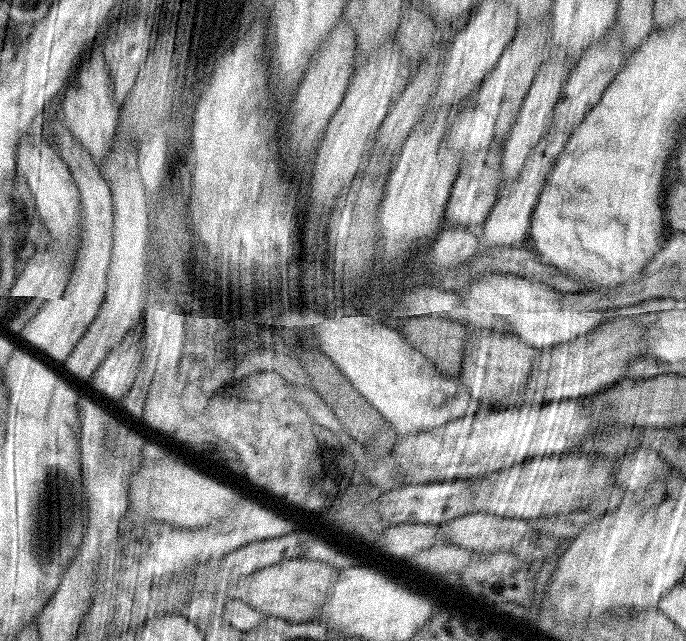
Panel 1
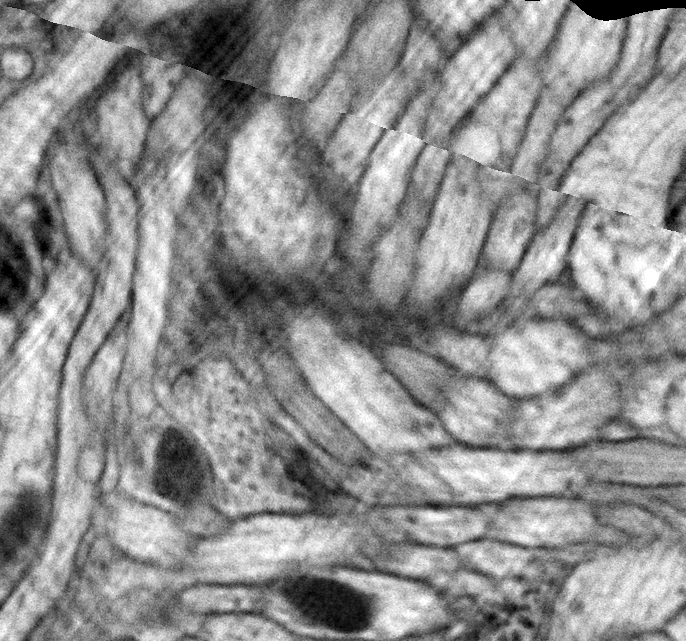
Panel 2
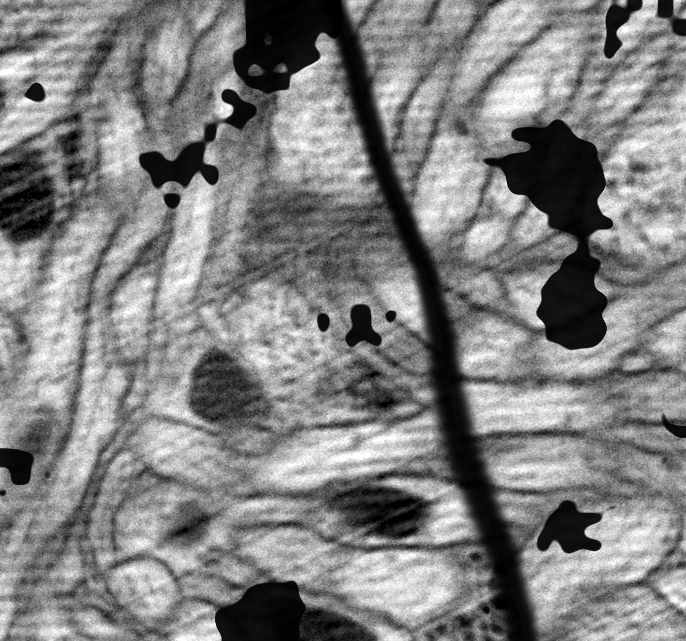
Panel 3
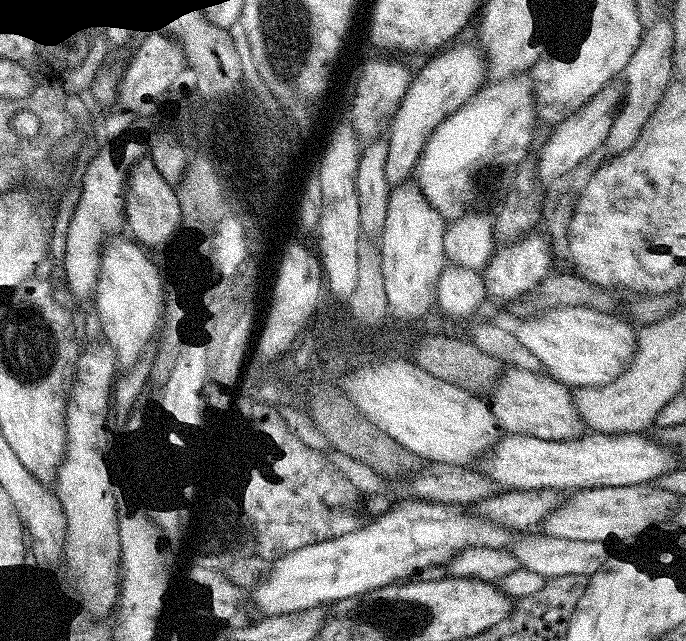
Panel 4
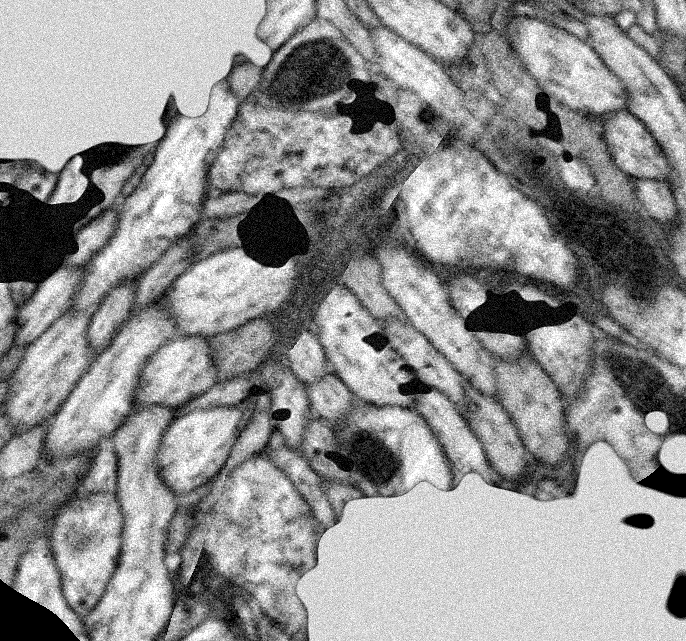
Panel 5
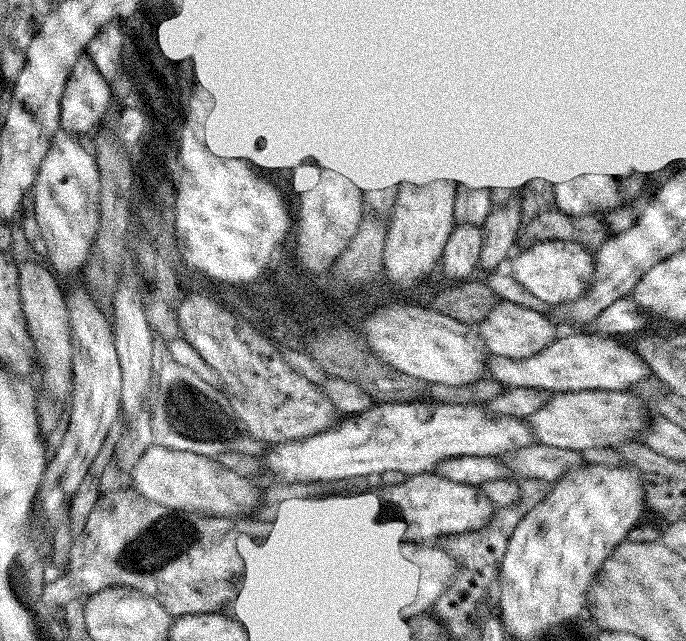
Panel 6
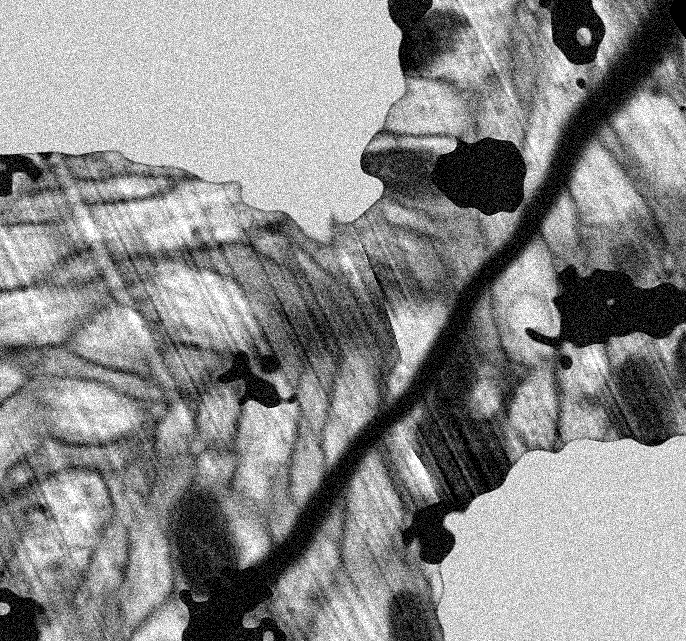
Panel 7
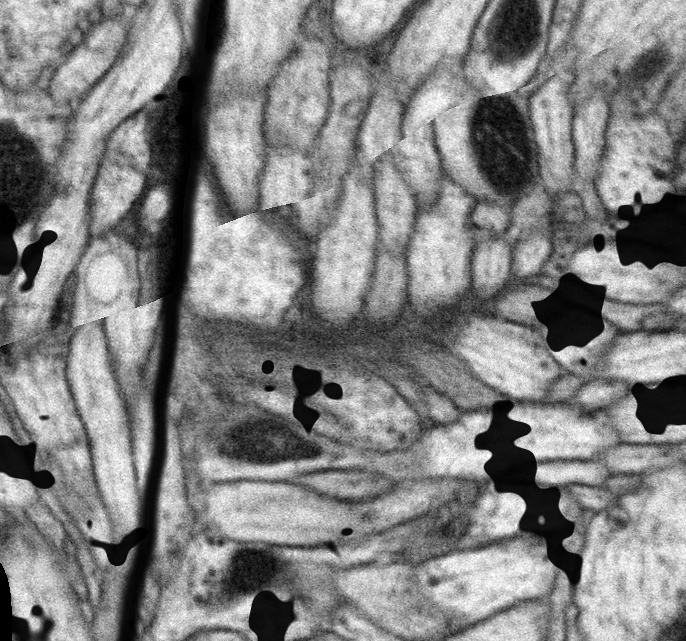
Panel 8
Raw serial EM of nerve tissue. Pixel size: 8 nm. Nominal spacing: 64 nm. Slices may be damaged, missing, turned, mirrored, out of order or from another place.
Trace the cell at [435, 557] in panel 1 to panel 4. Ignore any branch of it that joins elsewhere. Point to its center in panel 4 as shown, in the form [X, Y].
[521, 583]

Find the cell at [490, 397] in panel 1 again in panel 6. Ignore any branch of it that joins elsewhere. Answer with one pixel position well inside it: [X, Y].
[512, 332]

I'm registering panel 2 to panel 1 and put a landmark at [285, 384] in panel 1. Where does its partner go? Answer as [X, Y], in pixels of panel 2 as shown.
[234, 374]

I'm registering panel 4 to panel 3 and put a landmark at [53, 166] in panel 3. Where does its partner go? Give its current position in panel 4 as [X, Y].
[51, 301]

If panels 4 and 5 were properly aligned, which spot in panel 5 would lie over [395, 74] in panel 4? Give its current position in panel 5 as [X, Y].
[513, 478]

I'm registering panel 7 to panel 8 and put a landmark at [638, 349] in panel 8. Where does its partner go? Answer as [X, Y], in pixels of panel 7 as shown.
[36, 326]

